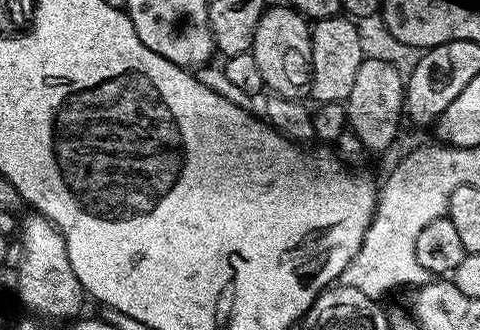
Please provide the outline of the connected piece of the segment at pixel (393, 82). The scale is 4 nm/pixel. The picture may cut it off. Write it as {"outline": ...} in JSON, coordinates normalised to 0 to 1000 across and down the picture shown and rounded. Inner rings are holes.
{"outline":[[[763,170],[748,194],[748,218],[740,230],[740,255],[731,267],[731,291],[725,309],[719,312],[719,352],[723,382],[740,412],[754,427],[763,458],[802,455],[827,418],[827,391],[835,382],[840,348],[846,342],[846,227],[833,224],[815,191],[802,176],[777,176]]]}

